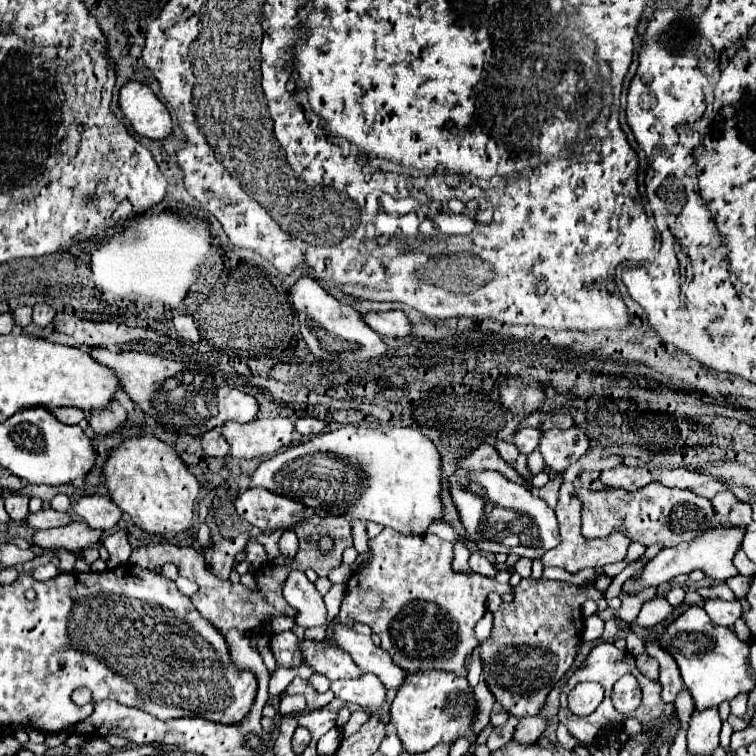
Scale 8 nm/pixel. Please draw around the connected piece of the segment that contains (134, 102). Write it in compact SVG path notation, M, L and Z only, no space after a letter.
M132 78L120 88L120 110L124 118L134 126L140 136L162 140L170 136L172 122L166 106L154 96L154 92Z

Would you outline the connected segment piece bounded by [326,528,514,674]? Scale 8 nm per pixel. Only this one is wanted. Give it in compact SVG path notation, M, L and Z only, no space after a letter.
M384 528L374 540L370 540L370 548L374 556L368 568L356 572L348 580L346 598L342 602L340 614L328 624L326 640L332 640L332 626L352 626L354 622L362 622L368 624L372 632L376 632L382 638L384 650L392 652L394 662L400 664L406 672L438 668L454 674L466 674L464 660L478 648L474 626L486 614L486 596L491 592L512 594L514 588L510 584L500 584L482 574L456 574L450 566L454 558L454 546L436 534L404 536L396 530Z

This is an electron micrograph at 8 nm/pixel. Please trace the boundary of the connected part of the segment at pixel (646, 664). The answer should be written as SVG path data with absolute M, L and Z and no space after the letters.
M644 654L644 656L636 656L636 666L638 666L638 670L644 674L644 676L648 676L650 680L658 680L658 662L654 660L654 658L650 658L648 654Z

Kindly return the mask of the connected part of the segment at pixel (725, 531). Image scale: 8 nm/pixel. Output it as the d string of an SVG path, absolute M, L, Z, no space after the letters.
M722 526L720 530L710 530L708 534L702 534L702 538L696 538L692 542L680 542L680 546L674 548L662 548L644 568L642 574L638 578L628 578L622 586L622 592L628 596L634 596L638 592L642 592L644 588L650 586L660 586L664 582L670 582L676 574L688 574L692 570L704 570L708 576L716 578L716 580L728 580L732 576L736 576L736 568L732 566L732 558L742 542L744 536L744 528L734 528L734 526Z

